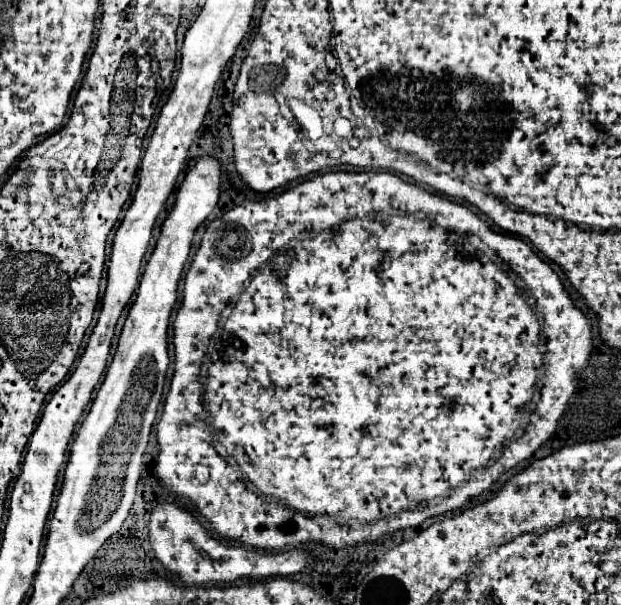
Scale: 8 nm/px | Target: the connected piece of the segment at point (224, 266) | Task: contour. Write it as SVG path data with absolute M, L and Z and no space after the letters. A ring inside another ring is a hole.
M327 172L327 174L319 174L319 176L313 176L313 178L311 178L311 180L305 180L305 182L301 182L301 184L295 184L295 186L291 186L291 188L289 188L289 190L285 190L285 192L281 192L281 194L275 194L275 196L271 196L271 198L267 198L267 200L259 200L259 202L245 202L245 204L241 204L241 206L234 206L234 207L233 207L233 208L232 208L232 209L231 209L231 210L229 210L229 211L228 211L228 212L227 212L227 213L225 213L225 214L223 214L223 216L221 216L221 218L219 218L219 220L215 220L215 222L211 222L211 226L209 226L209 228L207 228L207 230L205 230L205 234L203 234L203 240L201 240L201 248L199 248L199 250L197 250L197 254L195 254L195 258L193 258L193 262L191 262L191 268L189 268L189 270L187 270L187 274L185 274L185 284L183 284L183 302L181 302L181 308L179 308L179 312L177 312L177 318L175 318L175 322L173 322L173 326L175 326L175 336L173 336L173 344L175 344L175 374L173 374L173 380L171 380L171 388L169 388L169 396L167 396L167 402L165 402L165 410L163 410L163 416L161 416L161 422L159 422L159 424L157 424L157 440L159 440L159 446L161 446L161 450L159 450L159 460L157 460L157 474L159 474L159 480L161 480L161 486L163 486L163 488L165 488L165 490L169 490L169 492L171 492L171 494L173 494L173 496L183 496L183 498L187 498L187 500L189 500L189 502L193 502L193 504L195 504L195 506L197 506L197 508L199 508L199 512L201 512L201 514L203 514L203 516L207 516L207 518L209 518L209 522L213 522L213 526L215 526L215 530L217 530L217 532L219 532L219 534L221 534L221 536L229 536L229 538L237 538L237 540L241 540L241 542L243 542L243 544L247 544L247 546L251 546L251 548L259 548L259 550L267 550L267 552L279 552L279 550L283 550L283 548L289 548L289 546L293 546L293 548L301 548L301 546L305 546L305 544L309 544L309 542L325 542L325 546L331 546L331 548L335 548L335 550L339 550L339 548L347 548L347 546L355 546L355 544L361 544L361 542L365 542L365 540L375 540L375 538L379 538L379 536L381 536L381 534L385 534L385 532L393 532L393 530L399 530L399 528L405 528L405 526L419 526L419 524L421 524L421 522L423 522L423 520L427 520L427 518L431 518L431 516L437 516L437 514L445 514L445 512L451 512L451 510L457 510L457 508L461 508L461 506L463 506L463 504L465 504L465 502L469 502L469 500L473 500L473 498L477 498L477 496L479 496L479 494L485 494L485 492L489 492L489 488L491 488L491 484L493 484L493 482L495 482L495 480L497 480L497 478L499 478L499 476L501 476L501 474L503 474L503 472L507 472L507 470L511 470L511 468L515 468L515 466L517 466L517 464L521 464L521 462L525 462L525 460L527 460L527 458L529 458L529 456L531 456L531 454L533 454L533 452L535 452L535 450L537 450L537 448L539 448L539 446L541 446L541 444L543 444L543 442L545 442L545 440L547 440L547 438L549 438L549 436L551 436L551 434L553 434L553 430L555 430L555 428L557 428L557 422L559 422L559 416L561 416L561 412L563 412L563 410L565 410L565 406L567 406L567 402L569 402L569 398L571 398L571 394L573 394L573 392L575 392L575 388L577 388L577 376L579 376L579 372L581 372L581 370L583 370L583 368L585 368L585 366L587 366L587 360L589 360L589 354L591 354L591 350L593 350L593 346L591 346L591 322L589 322L589 320L587 320L587 316L585 316L585 314L583 314L583 312L581 312L581 310L579 310L579 308L575 308L575 304L573 304L573 300L571 300L571 298L569 298L569 294L567 294L567 292L565 292L565 290L563 290L563 284L561 284L561 280L559 280L559 276L557 276L557 274L555 274L555 272L553 272L553 270L551 270L551 266L549 266L549 264L547 264L547 262L545 262L545 260L541 260L541 258L539 258L539 254L535 254L535 252L533 252L533 250L531 250L531 248L529 248L529 246L527 246L527 244L525 244L525 242L523 242L523 240L521 240L521 238L515 238L515 236L507 236L507 234L497 234L497 232L493 232L493 230L491 230L491 228L489 228L489 226L487 226L487 224L485 224L485 222L483 222L483 220L481 220L481 218L479 218L479 216L477 216L477 214L473 214L473 212L471 212L471 210L469 210L469 208L467 208L467 206L463 206L463 204L455 204L455 202L451 202L451 200L447 200L447 198L443 198L443 196L435 196L435 194L429 194L429 192L427 192L427 190L423 190L423 188L419 188L419 186L415 186L415 184L407 184L407 182L403 182L403 180L401 180L401 178L399 178L399 176L395 176L395 174L389 174L389 172L359 172L359 174L355 174L355 172ZM385 208L395 208L395 210L401 210L401 212L407 212L407 214L401 214L401 216L395 216L395 214L371 214L371 212L381 212L381 210L385 210ZM415 212L423 212L423 214L427 214L427 216L431 216L431 218L433 218L433 216L437 216L437 214L439 214L439 226L441 226L441 228L443 228L443 230L441 230L441 228L439 228L439 226L437 226L437 224L435 224L435 222L429 222L429 220L417 220L417 218L415 218L415 216L413 216L413 214L415 214ZM305 230L309 230L309 232L315 232L315 231L322 231L322 230L327 230L327 232L317 232L317 234L313 234L313 236L309 236L309 238L305 238L305 240L301 240L301 242L297 242L297 244L295 244L295 248L293 248L293 250L287 250L287 252L281 252L281 254L277 254L277 258L275 258L275 260L271 260L271 262L269 262L269 264L267 264L267 266L265 266L265 262L267 262L267 260L269 260L269 258L271 258L271 256L273 256L273 254L275 254L275 252L279 252L279 250L285 250L285 246L291 246L291 242L293 242L293 240L297 240L297 238L299 238L299 234L301 234L301 232L305 232ZM457 234L475 234L475 236L479 236L479 238L481 238L481 242L485 242L485 244L487 244L487 246L489 246L489 248L491 248L491 250L495 250L495 254L497 254L497 256L499 256L499 258L501 258L501 262L505 262L505 266L507 266L507 270L513 270L513 272L515 272L515 274L517 274L517 276L519 276L519 278L521 278L521 280L525 280L525 288L527 288L527 292L529 292L529 294L531 294L531 296L533 296L533 298L535 298L535 312L537 312L537 314L543 314L543 324L541 324L541 330L539 330L539 320L537 320L537 314L535 314L535 312L533 312L533 310L531 310L531 306L527 306L527 302L525 302L525 296L523 296L523 292L519 292L519 288L517 288L517 286L515 286L515 282L513 282L513 278L511 278L511 276L509 276L509 272L507 272L507 270L505 270L505 268L503 268L503 266L501 266L501 264L497 264L497 262L493 262L493 260L491 260L491 258L489 258L489 256L485 256L485 254L481 254L481 256L477 256L477 254L475 254L475 256L463 256L463 252L461 252L461 248L463 248L463 246L465 246L465 240L463 240L463 238L459 238L459 236L457 236ZM237 294L241 294L241 296L239 296L239 300L237 300L237 304L235 304L235 308L233 308L233 310L231 310L231 316L229 316L229 320L227 320L227 322L225 322L225 326L223 326L223 328L221 328L221 330L219 330L219 334L217 334L217 336L215 336L215 338L213 338L213 334L215 334L215 332L217 332L217 328L219 328L219 318L221 318L221 312L223 312L223 310L225 310L225 308L227 308L227 306L229 306L229 304L231 304L231 302L233 302L233 300L235 300L235 296L237 296ZM539 334L541 334L541 336L543 336L543 338L545 338L545 340L547 340L547 350L545 350L545 354L543 354L543 356L541 356L541 354L539 354L539 342L541 342L541 340L539 340L539 338L541 338L541 336L539 336ZM211 338L213 338L213 344L211 344L211 350L213 350L213 352L211 352L211 358L213 358L213 360L211 360L211 362L209 362L209 368L207 368L207 386L205 386L205 385L203 385L203 384L201 384L201 383L200 383L200 382L203 382L203 380L201 380L201 366L203 366L203 358L205 358L205 356L206 356L206 354L207 354L207 348L209 348L209 340L211 340ZM541 364L543 364L543 368L545 368L545 374L543 374L543 378L541 378L541 382L539 382L539 384L541 384L541 398L539 398L539 402L537 402L537 396L539 396L539 386L537 386L537 370L539 370L539 366L541 366ZM204 390L205 390L205 396L207 396L207 410L209 410L209 416L211 416L211 428L213 428L213 434L215 434L215 436L217 436L217 440L219 440L219 444L221 444L221 446L223 446L223 448L225 448L225 450L227 450L227 456L231 456L231 458L235 458L235 460L237 460L237 464L239 464L239 468L241 468L241 470L243 470L243 472L245 472L245 474L247 474L247 478L249 478L249 482L251 482L251 484L253 484L253 486L255 486L255 488L257 488L257 492L255 492L255 490L253 490L253 486L251 486L251 484L249 484L249 482L247 482L247 478L245 478L245 474L243 474L243 472L241 472L241 470L233 470L233 468L229 468L229 464L227 464L227 462L225 462L225 460L223 460L223 458L221 458L221 456L219 456L219 454L217 454L217 450L215 450L215 446L214 446L214 445L213 445L213 442L211 442L211 434L212 434L212 432L211 432L211 429L210 429L210 421L209 421L209 418L207 418L207 413L208 413L208 412L207 412L207 410L206 410L206 408L205 408L205 406L204 406L204 403L205 403L205 400L204 400L204 397L203 397L203 393L204 393Z

